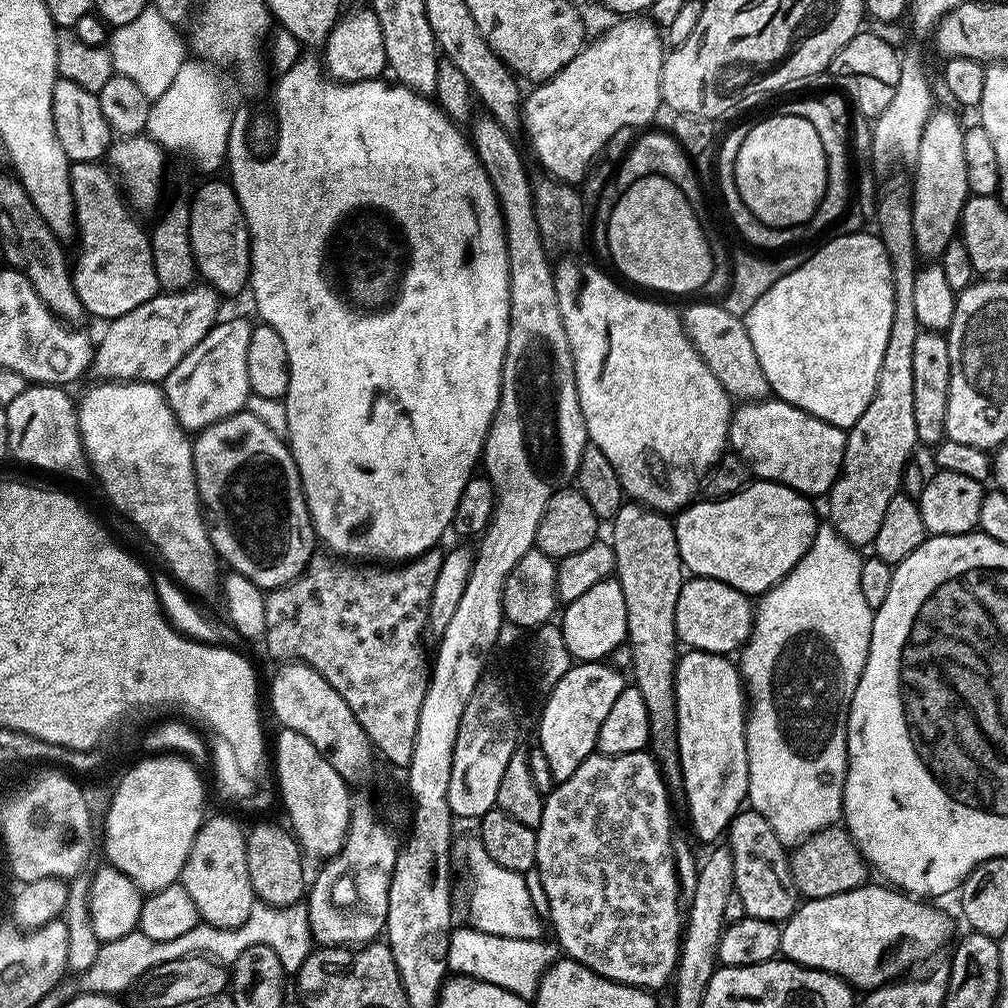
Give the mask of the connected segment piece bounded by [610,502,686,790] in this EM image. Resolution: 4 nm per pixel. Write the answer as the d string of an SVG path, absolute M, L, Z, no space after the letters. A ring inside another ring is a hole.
M625 502L618 514L610 521L612 536L610 543L616 559L614 578L622 586L622 598L626 598L626 622L628 623L627 643L631 645L633 662L631 674L636 675L634 686L642 694L646 702L646 710L650 716L650 751L656 757L660 773L664 775L664 783L669 789L676 790L683 785L680 773L680 751L676 741L676 665L678 663L678 641L674 626L674 610L678 610L678 594L686 579L686 569L678 554L676 541L676 525L663 512L645 508L643 504Z

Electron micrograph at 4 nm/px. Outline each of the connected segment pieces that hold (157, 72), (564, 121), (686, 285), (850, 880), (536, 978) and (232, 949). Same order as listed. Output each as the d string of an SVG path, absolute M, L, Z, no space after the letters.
M155 6L144 8L142 14L138 14L138 18L134 18L134 22L126 22L113 27L111 29L112 37L106 41L106 47L112 59L113 73L130 78L130 82L134 82L141 88L142 94L146 94L148 101L157 100L162 94L166 94L166 90L174 82L174 78L178 75L178 69L186 59L186 40L180 31L181 29L177 25L162 18L162 14Z
M637 14L631 18L620 18L620 19L617 19L615 22L617 24L614 25L613 28L608 28L605 30L604 37L602 37L601 40L596 40L593 42L593 44L592 44L592 41L585 43L584 50L582 52L579 52L576 55L576 57L572 59L571 62L568 63L568 65L566 65L558 75L553 76L552 79L550 80L545 80L543 82L537 83L535 87L533 87L536 89L534 89L533 92L529 94L529 96L527 93L527 95L525 95L522 100L522 132L525 132L525 134L528 135L528 144L530 147L532 147L532 152L534 155L536 155L537 162L540 163L541 166L544 167L546 171L548 171L545 173L547 173L549 177L552 177L558 180L563 180L564 183L566 184L575 185L577 183L576 180L582 179L583 176L586 175L588 172L588 163L590 163L591 160L594 159L595 156L598 155L599 152L602 151L603 148L606 147L607 144L610 143L611 140L614 139L615 136L618 135L619 132L623 130L623 128L640 128L641 127L640 129L643 129L645 126L648 126L648 125L643 126L643 124L650 123L651 120L655 118L656 111L658 111L659 108L662 108L662 101L660 99L660 79L662 78L662 66L664 65L664 57L666 55L666 44L665 44L665 41L662 39L661 29L657 28L656 23L654 23L654 21L652 21L651 18L645 18L643 15L640 15L640 14Z
M648 176L640 181L634 182L630 187L623 189L619 193L613 212L610 214L608 224L608 244L611 263L616 263L616 268L628 280L633 280L636 284L641 284L644 288L653 288L656 292L697 292L699 293L704 287L706 278L710 278L712 273L712 254L713 249L708 248L708 240L704 237L704 232L700 229L701 217L686 202L686 198L682 194L682 190L678 190L678 186L674 186L674 182L670 182L664 176Z
M829 826L818 830L810 838L791 849L788 869L796 883L797 893L801 897L830 898L830 894L842 894L846 890L854 890L869 879L869 865L858 846L852 840L847 828Z
M471 926L463 927L453 927L450 934L449 973L502 986L502 990L510 990L510 994L518 994L525 998L535 997L544 971L558 959L555 943L544 944L543 939L502 938L498 934L486 934Z
M255 903L250 910L250 918L237 928L219 928L206 923L198 923L194 930L186 930L179 938L169 938L167 942L154 942L146 934L134 931L126 938L114 938L114 942L103 942L98 950L98 958L90 970L79 973L80 992L97 992L107 996L119 997L127 988L135 989L148 973L174 958L187 956L210 956L219 964L231 966L250 946L270 946L278 954L285 973L299 972L302 962L306 962L309 952L313 951L314 941L308 909L303 903L291 904L289 908L275 908L269 904Z

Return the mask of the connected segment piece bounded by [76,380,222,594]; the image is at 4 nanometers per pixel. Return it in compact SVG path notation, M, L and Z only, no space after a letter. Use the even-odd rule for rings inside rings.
M109 380L107 382L96 382L93 383L93 385L93 388L90 389L84 397L79 397L76 417L78 418L78 422L80 423L80 437L82 438L82 442L84 443L84 453L88 456L88 463L90 465L91 471L94 473L94 476L97 476L97 478L100 479L100 484L102 487L104 487L105 494L108 495L110 499L112 499L113 506L116 507L118 511L125 512L125 514L128 515L129 518L132 519L133 522L136 523L142 531L144 531L145 538L148 539L149 542L152 543L158 551L160 551L161 558L164 559L166 563L168 563L168 565L166 565L167 571L171 573L177 584L183 586L185 589L187 589L189 593L192 594L197 594L196 592L212 592L215 590L215 588L217 591L218 585L221 583L222 580L222 571L220 572L220 568L222 569L222 564L217 557L214 546L210 542L210 534L208 533L208 526L204 518L204 510L200 506L200 495L198 494L198 490L196 489L196 475L194 474L192 440L190 439L189 433L185 432L184 427L182 427L181 424L179 424L178 421L176 421L176 419L174 418L174 414L170 410L170 406L168 405L168 403L166 402L166 398L164 397L163 387L161 387L159 383L149 382L147 380Z

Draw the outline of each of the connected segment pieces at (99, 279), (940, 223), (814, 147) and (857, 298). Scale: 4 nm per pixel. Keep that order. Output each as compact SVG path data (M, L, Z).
M82 162L70 167L70 190L74 196L76 211L76 231L80 240L80 253L71 265L74 290L89 317L101 316L104 322L118 318L122 314L130 314L130 310L142 306L142 302L150 302L161 291L158 274L154 274L154 258L152 257L152 241L146 228L143 228L134 215L117 177L103 163Z
M933 111L932 117L922 130L922 142L918 142L918 150L914 157L916 173L911 173L912 213L914 214L914 246L917 257L932 262L943 256L946 246L950 246L958 236L960 214L968 201L969 191L966 182L966 162L962 155L962 138L965 125L952 112Z
M773 114L755 121L736 160L737 190L762 223L772 228L800 228L818 210L826 190L826 154L806 118Z
M848 232L826 241L797 268L789 267L788 273L778 278L743 317L769 389L787 404L845 430L852 428L862 418L862 410L870 406L882 354L886 354L886 342L890 339L890 322L894 322L890 258L886 258L886 246L882 246L879 235L869 232Z

